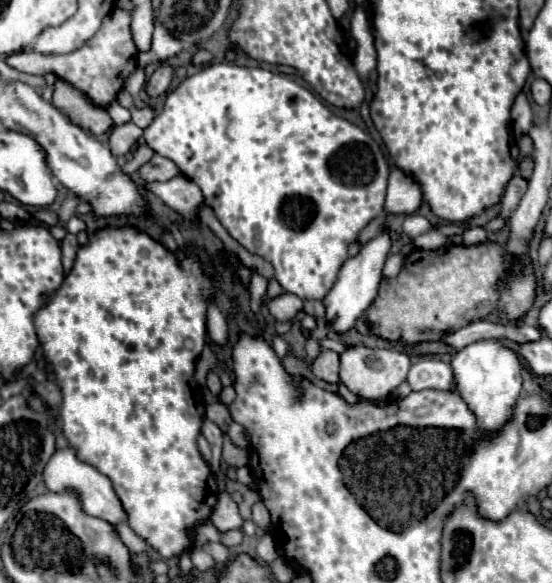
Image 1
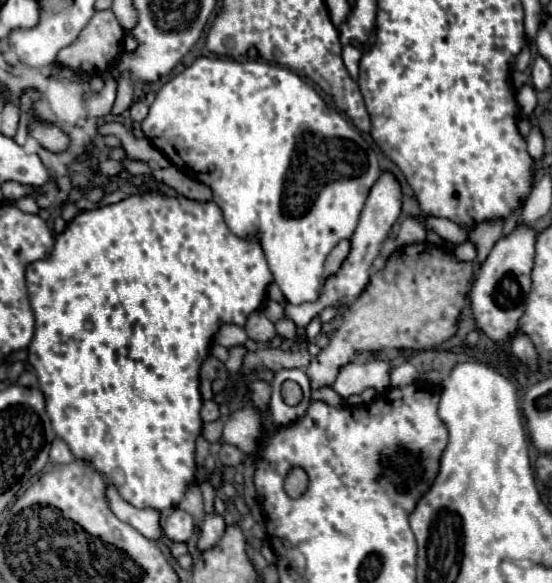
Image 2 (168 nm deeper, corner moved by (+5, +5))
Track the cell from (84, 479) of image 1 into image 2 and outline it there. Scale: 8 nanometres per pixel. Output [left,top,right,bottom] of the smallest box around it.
[105,485,161,541]

